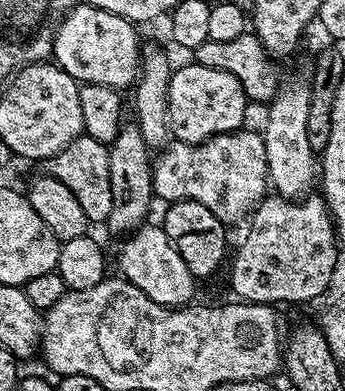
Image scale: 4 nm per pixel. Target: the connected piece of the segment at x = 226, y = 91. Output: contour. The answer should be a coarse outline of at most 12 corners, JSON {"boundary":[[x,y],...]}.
{"boundary":[[189,61],[167,89],[169,129],[202,143],[245,123],[231,73]]}

